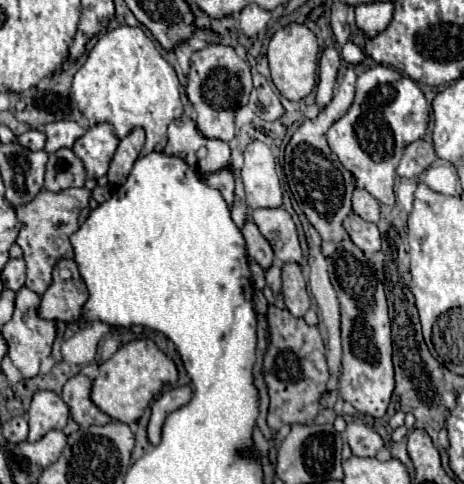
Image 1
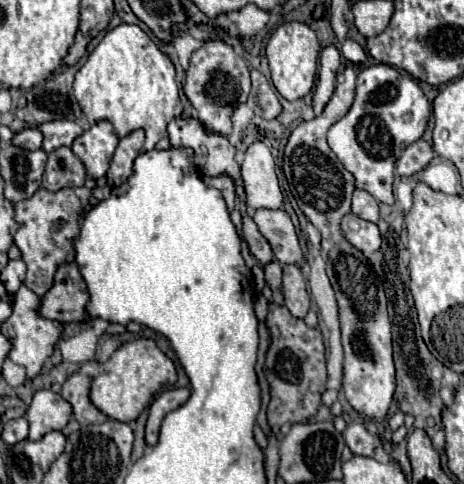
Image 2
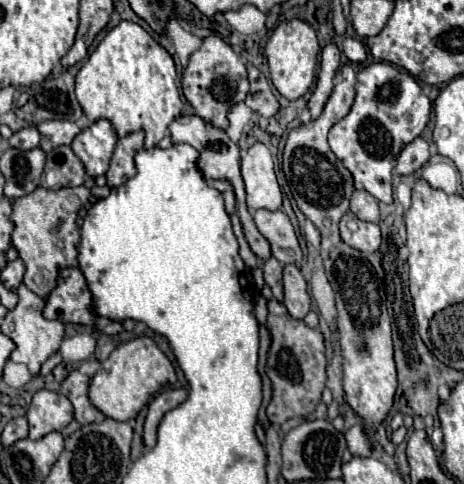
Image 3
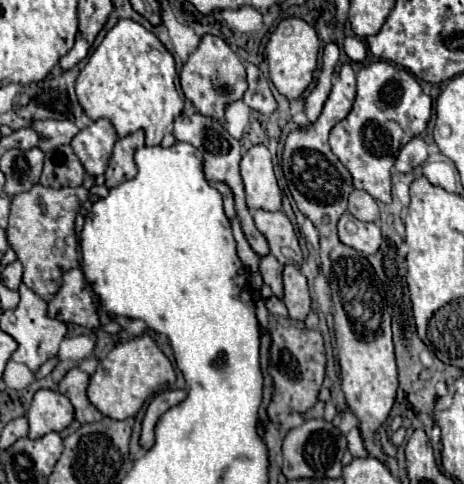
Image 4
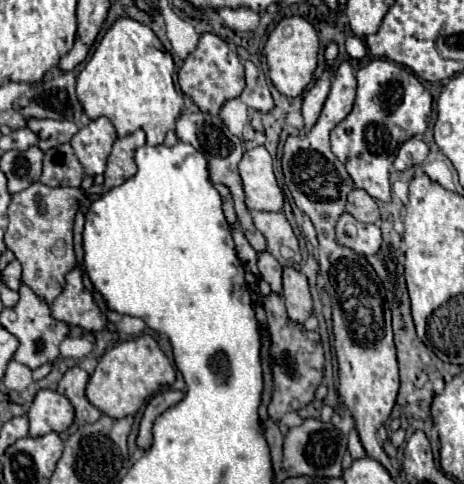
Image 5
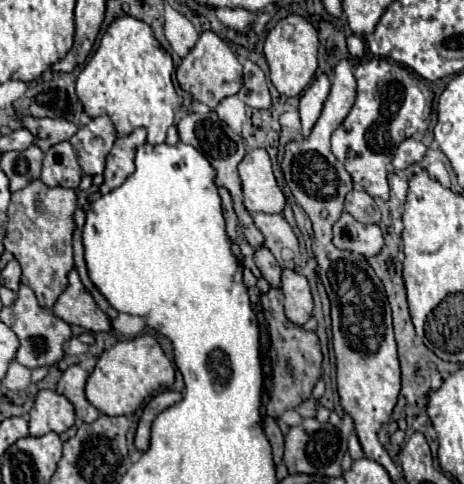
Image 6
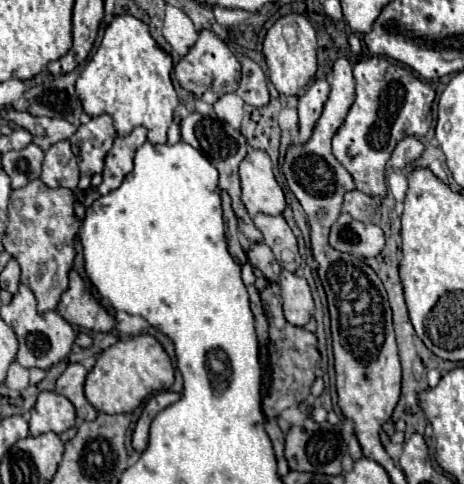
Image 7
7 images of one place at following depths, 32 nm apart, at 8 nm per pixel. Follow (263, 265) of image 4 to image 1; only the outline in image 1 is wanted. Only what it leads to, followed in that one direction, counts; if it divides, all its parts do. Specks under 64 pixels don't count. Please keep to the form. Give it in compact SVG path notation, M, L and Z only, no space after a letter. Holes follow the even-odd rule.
M272 264L272 266L266 270L266 284L268 284L270 290L274 292L274 304L282 308L284 304L282 304L282 296L280 296L280 274L282 274L280 266L278 266L278 264Z

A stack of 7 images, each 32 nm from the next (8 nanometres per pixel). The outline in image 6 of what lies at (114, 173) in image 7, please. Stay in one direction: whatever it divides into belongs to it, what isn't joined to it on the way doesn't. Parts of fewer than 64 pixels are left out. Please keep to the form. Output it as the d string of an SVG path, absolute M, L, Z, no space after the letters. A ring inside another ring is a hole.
M136 128L132 134L118 138L114 148L106 158L104 168L104 184L100 186L100 194L108 194L110 190L118 188L132 172L134 172L134 152L146 142L146 130Z

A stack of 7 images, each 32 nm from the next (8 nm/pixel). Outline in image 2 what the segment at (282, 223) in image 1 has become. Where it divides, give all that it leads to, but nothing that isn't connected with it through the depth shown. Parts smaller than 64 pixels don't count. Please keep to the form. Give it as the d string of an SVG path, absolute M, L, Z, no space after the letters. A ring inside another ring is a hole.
M260 208L254 212L254 222L262 236L270 242L274 258L280 264L298 264L302 260L294 224L284 210Z

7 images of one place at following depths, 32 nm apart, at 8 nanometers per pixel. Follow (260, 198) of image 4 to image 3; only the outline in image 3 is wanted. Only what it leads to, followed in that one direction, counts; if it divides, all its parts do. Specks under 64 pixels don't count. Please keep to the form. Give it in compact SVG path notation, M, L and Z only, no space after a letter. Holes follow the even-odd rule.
M254 144L242 158L242 178L246 184L246 204L250 210L278 210L282 192L276 182L272 154L264 144Z

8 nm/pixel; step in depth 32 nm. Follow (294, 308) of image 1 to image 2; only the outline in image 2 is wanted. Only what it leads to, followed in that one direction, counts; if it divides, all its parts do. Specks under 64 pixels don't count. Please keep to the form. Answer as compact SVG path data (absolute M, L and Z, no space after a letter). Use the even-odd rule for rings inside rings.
M294 264L284 266L282 292L284 292L284 304L290 310L290 314L296 318L304 318L310 308L310 296L306 290L306 280L298 266Z

